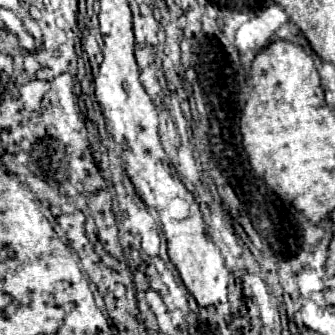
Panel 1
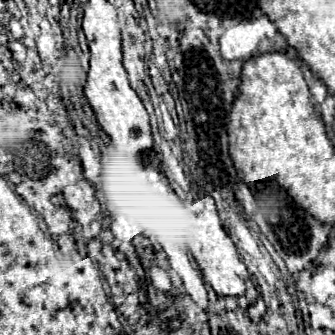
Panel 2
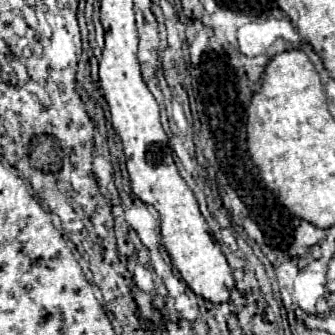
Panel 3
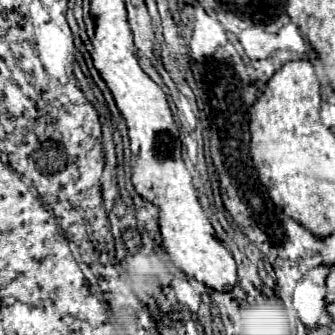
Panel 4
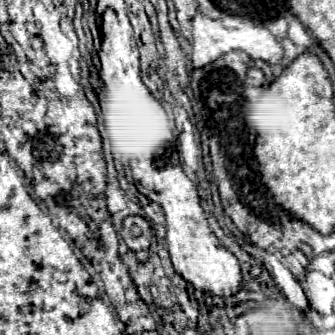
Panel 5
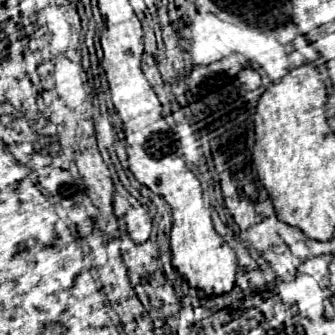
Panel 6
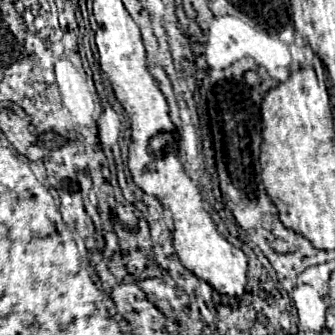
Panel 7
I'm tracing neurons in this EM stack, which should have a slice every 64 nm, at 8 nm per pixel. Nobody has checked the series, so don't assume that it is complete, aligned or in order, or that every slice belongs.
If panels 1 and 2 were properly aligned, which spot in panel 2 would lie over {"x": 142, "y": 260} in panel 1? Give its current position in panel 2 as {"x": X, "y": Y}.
{"x": 157, "y": 253}

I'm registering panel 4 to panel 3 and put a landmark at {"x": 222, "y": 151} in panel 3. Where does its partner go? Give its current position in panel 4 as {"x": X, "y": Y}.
{"x": 226, "y": 150}

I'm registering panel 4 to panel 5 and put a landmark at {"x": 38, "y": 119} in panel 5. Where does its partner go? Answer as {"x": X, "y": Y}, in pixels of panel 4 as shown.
{"x": 40, "y": 130}

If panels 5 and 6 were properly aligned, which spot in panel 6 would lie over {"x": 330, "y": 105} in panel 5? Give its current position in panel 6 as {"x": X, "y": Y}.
{"x": 322, "y": 109}

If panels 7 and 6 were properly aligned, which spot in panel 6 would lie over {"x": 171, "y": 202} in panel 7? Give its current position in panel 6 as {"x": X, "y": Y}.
{"x": 176, "y": 198}

